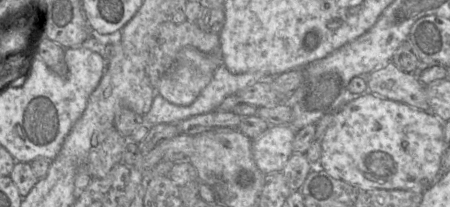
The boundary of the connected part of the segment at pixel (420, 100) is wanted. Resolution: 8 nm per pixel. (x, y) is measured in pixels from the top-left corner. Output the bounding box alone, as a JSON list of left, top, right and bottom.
[367,63,430,111]

